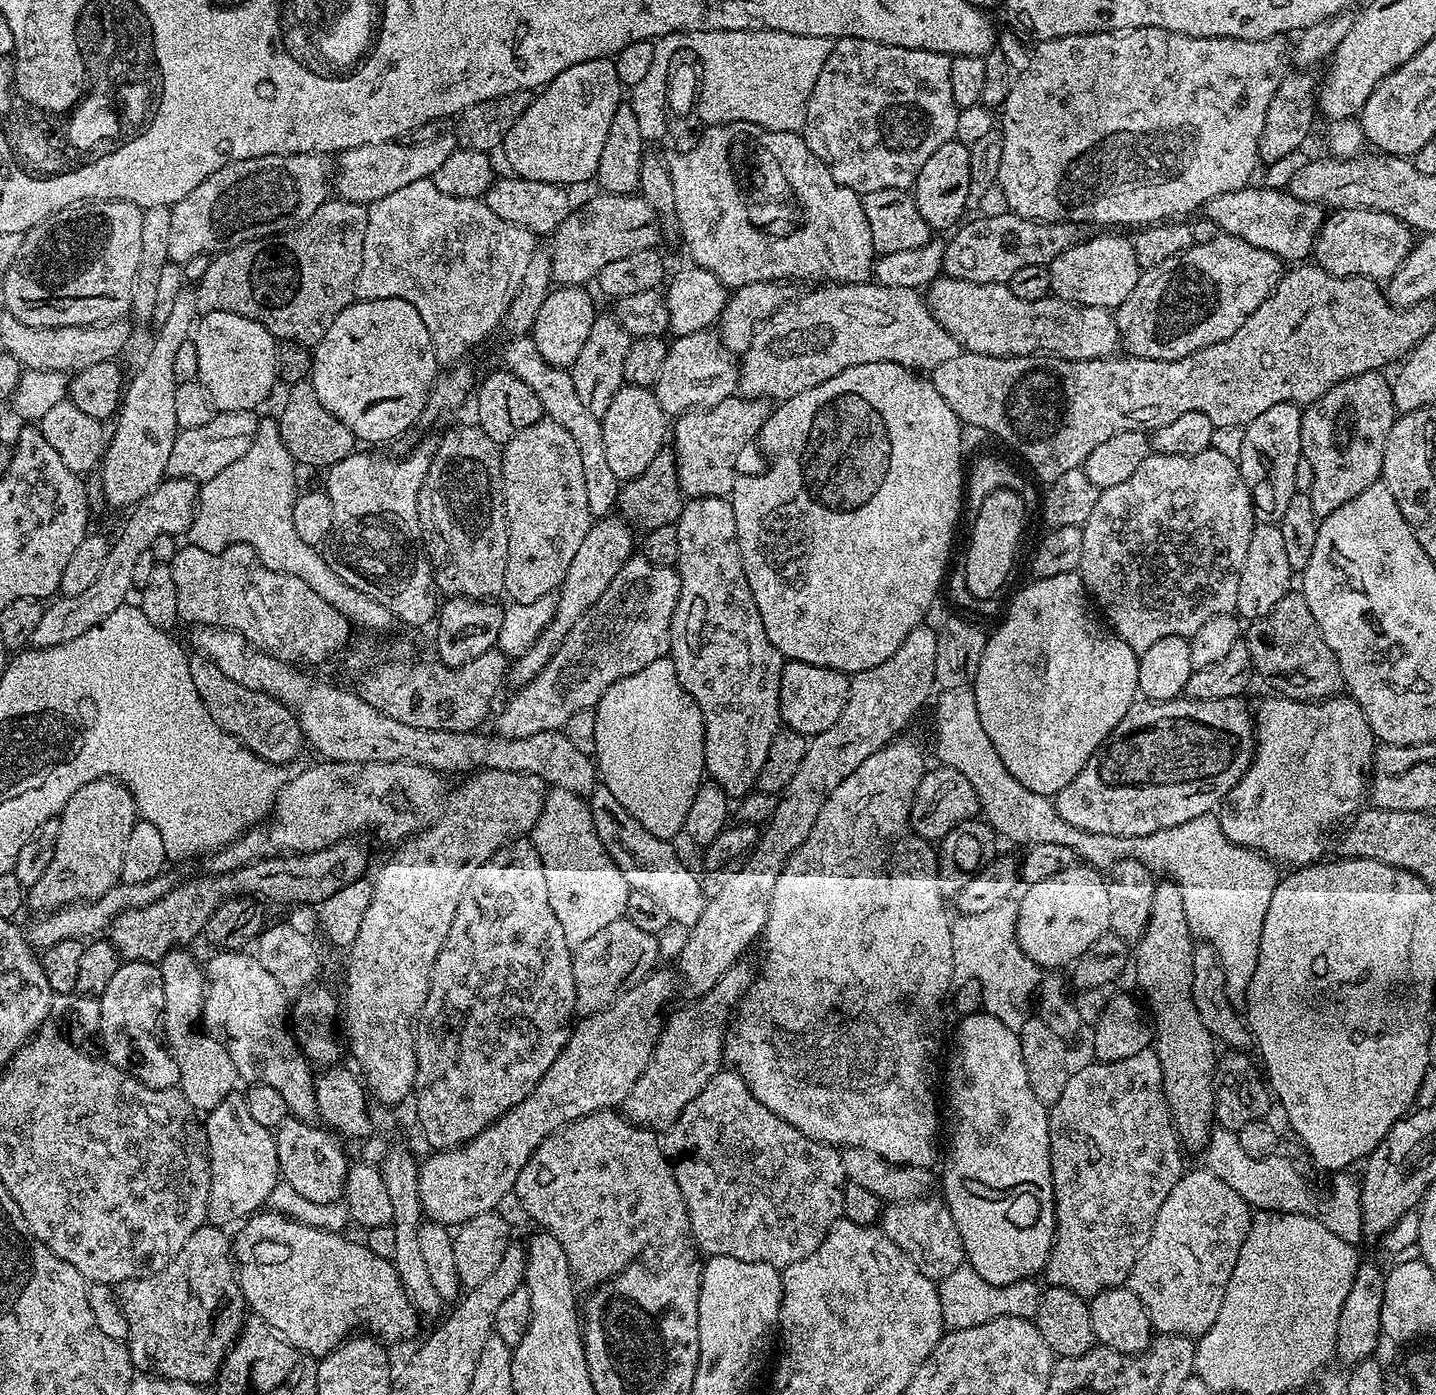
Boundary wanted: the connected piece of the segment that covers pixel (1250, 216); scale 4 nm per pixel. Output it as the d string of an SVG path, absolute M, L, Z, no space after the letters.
M1245 186L1210 198L1202 209L1203 219L1217 224L1223 235L1242 238L1250 242L1250 246L1270 250L1270 254L1279 256L1281 261L1307 261L1316 247L1316 235L1324 225L1325 209L1278 188L1252 187Z

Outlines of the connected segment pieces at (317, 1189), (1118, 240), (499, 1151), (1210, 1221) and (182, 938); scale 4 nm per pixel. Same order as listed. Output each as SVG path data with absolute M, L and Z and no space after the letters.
M289 1118L275 1129L280 1175L283 1183L294 1186L302 1198L314 1203L334 1203L343 1197L344 1179L350 1162L344 1158L344 1152L340 1149L341 1141L327 1127L316 1126L306 1120Z
M1093 235L1092 239L1083 240L1078 246L1063 252L1060 257L1052 261L1050 267L1052 270L1052 292L1059 299L1069 300L1072 304L1098 306L1109 310L1115 310L1122 302L1126 302L1130 290L1134 290L1142 271L1138 266L1138 258L1134 258L1132 242L1127 235L1125 237Z
M660 971L649 972L610 1007L583 1017L569 1032L566 1046L554 1058L554 1066L546 1070L525 1100L483 1128L467 1144L433 1151L432 1157L419 1165L420 1207L429 1221L459 1226L478 1214L497 1211L504 1195L515 1189L522 1166L526 1166L530 1154L545 1138L591 1112L623 1105L630 1086L638 1082L656 1049L656 1037L662 1027L660 1011L676 988L674 976L672 981L670 973Z
M1185 1171L1181 1175L1166 1202L1162 1202L1162 1210L1154 1218L1154 1230L1150 1230L1150 1238L1126 1281L1146 1306L1157 1333L1199 1338L1214 1326L1252 1221L1247 1201L1213 1172Z
M344 837L329 848L303 854L271 856L255 860L233 872L196 876L185 884L177 883L168 893L141 908L128 908L118 913L107 929L107 939L124 960L159 962L177 946L188 946L196 935L208 926L210 914L224 901L235 896L251 896L261 901L277 900L280 904L320 905L330 894L338 894L350 882L365 879L368 852L360 845L361 837Z

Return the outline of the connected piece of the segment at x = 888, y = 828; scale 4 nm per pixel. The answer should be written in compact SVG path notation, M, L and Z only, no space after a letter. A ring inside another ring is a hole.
M897 738L892 743L879 748L874 754L870 754L870 758L866 758L866 762L862 762L862 766L858 766L858 770L854 770L854 774L850 774L824 799L824 804L820 808L818 818L814 822L808 837L798 846L798 850L794 850L794 854L786 861L784 868L778 874L778 882L774 882L774 890L768 903L768 917L766 918L766 924L762 933L764 957L760 960L760 968L758 964L758 971L755 973L751 988L749 988L747 994L740 999L740 1003L736 1006L732 1022L729 1024L728 1032L724 1036L724 1054L727 1063L732 1063L729 1065L739 1072L740 1077L747 1082L749 1090L752 1091L752 1096L758 1098L758 1102L762 1102L762 1106L766 1106L766 1110L778 1114L778 1118L790 1122L790 1126L794 1126L810 1139L819 1140L822 1144L843 1146L844 1148L874 1150L874 1154L878 1154L895 1164L909 1164L910 1166L932 1168L936 1160L936 1127L940 1124L939 1118L936 1117L936 1079L939 1076L941 1079L942 1076L942 1052L940 1056L940 1047L943 1044L945 1047L946 1044L946 1036L944 1040L944 1004L946 1008L946 1001L953 991L951 984L951 978L954 974L954 951L951 946L952 920L950 915L948 916L947 906L944 905L946 893L940 887L940 862L937 849L929 841L922 839L920 835L912 831L908 823L908 812L912 808L912 799L918 790L920 780L924 777L926 763L924 764L923 750L914 741L903 739Z

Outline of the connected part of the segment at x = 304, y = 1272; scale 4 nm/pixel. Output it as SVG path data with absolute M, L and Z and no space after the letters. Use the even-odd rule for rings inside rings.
M261 1210L243 1221L241 1230L237 1236L234 1236L234 1267L236 1270L236 1279L240 1281L240 1289L244 1295L245 1305L255 1315L261 1316L264 1321L271 1326L276 1335L281 1336L290 1346L294 1346L298 1350L302 1350L306 1355L313 1358L323 1358L328 1353L334 1351L338 1345L343 1344L357 1330L367 1329L373 1337L379 1338L381 1341L400 1340L403 1336L412 1336L419 1326L421 1317L418 1315L416 1307L410 1302L410 1298L406 1294L406 1290L402 1286L402 1282L396 1273L396 1266L391 1260L386 1258L378 1258L378 1254L374 1254L362 1242L356 1244L352 1240L347 1240L346 1235L340 1232L327 1232L323 1228L315 1228L314 1226L306 1226L299 1224L297 1220L293 1220L271 1210Z

